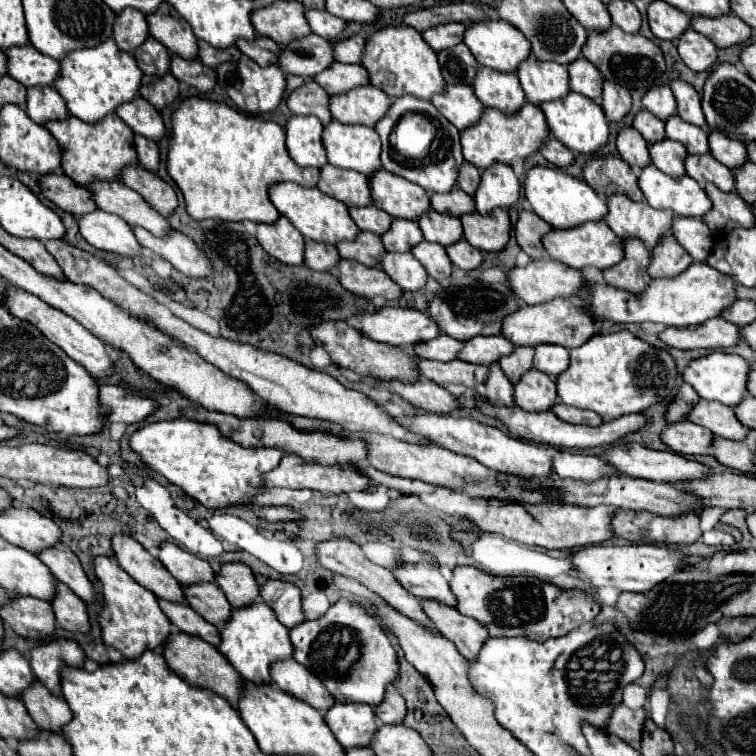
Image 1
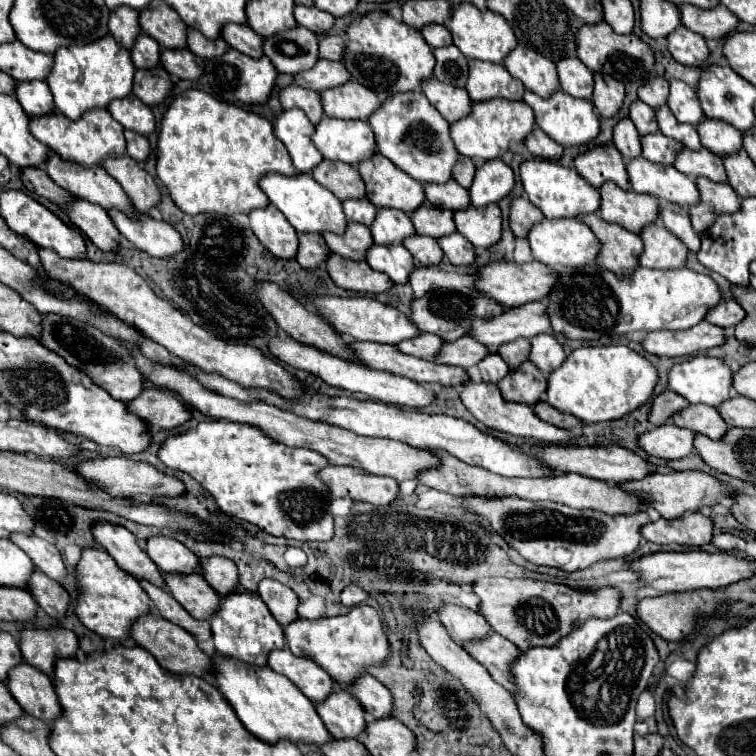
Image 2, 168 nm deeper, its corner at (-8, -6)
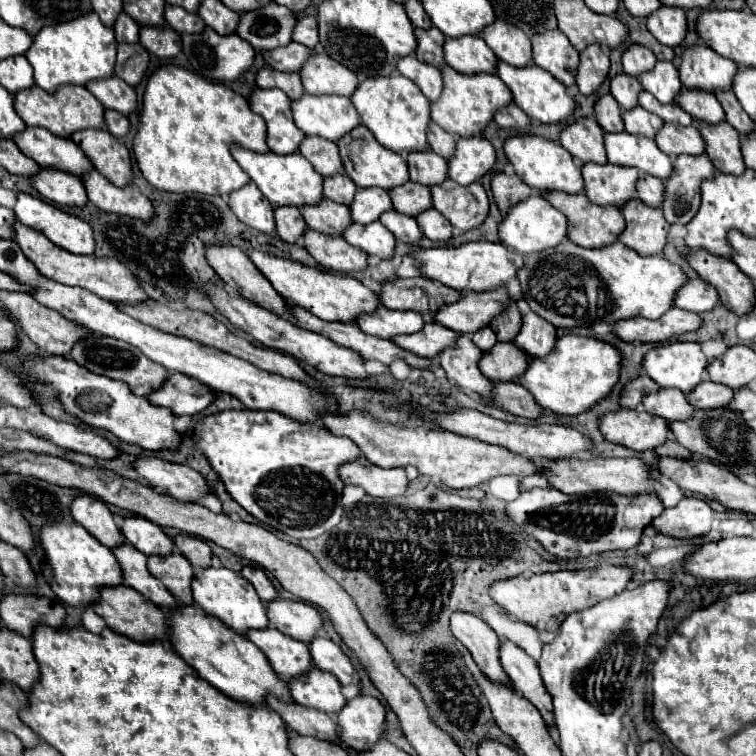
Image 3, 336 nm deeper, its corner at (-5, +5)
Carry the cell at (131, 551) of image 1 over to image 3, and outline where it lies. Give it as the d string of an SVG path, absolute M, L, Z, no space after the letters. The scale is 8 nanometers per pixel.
M78 495L70 505L70 513L74 521L94 535L102 545L114 549L122 543L122 533L104 501L92 495Z

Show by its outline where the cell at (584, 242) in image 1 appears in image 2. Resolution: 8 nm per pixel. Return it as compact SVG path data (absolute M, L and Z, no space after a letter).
M543 220L529 232L529 246L533 250L535 260L547 266L571 266L579 268L581 264L595 264L601 252L601 242L593 234L589 226L581 220Z

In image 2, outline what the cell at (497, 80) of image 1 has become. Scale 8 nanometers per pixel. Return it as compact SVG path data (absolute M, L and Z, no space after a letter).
M469 60L467 92L473 102L485 102L493 98L523 100L525 86L513 78L503 64Z

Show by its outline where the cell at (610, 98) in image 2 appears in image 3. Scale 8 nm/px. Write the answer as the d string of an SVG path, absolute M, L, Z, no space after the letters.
M588 45L580 53L580 63L576 69L576 85L582 95L592 95L608 75L608 55L600 45Z

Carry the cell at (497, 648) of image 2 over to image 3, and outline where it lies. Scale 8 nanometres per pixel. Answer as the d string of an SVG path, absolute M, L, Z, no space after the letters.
M504 639L500 643L500 661L502 669L508 673L514 689L526 697L546 721L550 733L554 731L554 711L552 711L552 697L542 685L542 677L538 673L538 663L526 655L516 643Z

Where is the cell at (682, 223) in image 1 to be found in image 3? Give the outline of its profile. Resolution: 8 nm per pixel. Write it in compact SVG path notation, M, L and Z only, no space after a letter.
M642 175L638 179L638 199L644 201L646 205L650 205L650 207L662 205L662 199L664 199L662 179L650 177L650 175Z

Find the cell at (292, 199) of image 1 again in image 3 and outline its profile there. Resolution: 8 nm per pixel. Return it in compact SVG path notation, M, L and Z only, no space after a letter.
M234 143L232 145L232 157L250 175L250 179L258 185L262 195L274 207L316 205L322 199L322 175L316 173L316 169L310 165L310 161L306 161L300 153L292 153L292 155L278 155L274 151L256 153L256 151L246 151L244 147Z

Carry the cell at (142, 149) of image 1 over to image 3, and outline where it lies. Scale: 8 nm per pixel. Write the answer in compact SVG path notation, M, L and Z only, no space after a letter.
M106 109L104 111L104 121L106 121L106 129L114 135L114 137L124 137L130 129L130 123L128 119L118 113L118 111L112 111L112 109Z

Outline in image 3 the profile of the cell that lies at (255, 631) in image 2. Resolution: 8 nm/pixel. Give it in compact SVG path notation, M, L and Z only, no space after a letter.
M206 567L206 569L194 569L192 579L192 597L198 607L202 607L206 613L218 617L222 623L226 623L230 629L242 633L248 629L264 629L268 627L266 617L266 605L256 595L254 587L236 571L230 571L226 567Z

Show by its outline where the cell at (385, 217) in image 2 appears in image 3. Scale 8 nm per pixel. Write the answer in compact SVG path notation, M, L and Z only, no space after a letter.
M358 189L350 203L352 221L362 225L376 221L388 209L392 209L392 201L384 189Z

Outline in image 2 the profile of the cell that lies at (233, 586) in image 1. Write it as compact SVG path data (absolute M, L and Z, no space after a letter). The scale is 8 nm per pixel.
M211 556L207 560L201 560L201 576L213 586L213 590L225 598L237 592L239 584L239 572L233 560L221 558L221 556Z

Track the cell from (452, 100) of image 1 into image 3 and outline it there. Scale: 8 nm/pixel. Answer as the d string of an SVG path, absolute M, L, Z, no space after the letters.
M406 55L406 57L402 57L402 61L398 61L398 73L404 75L406 79L414 81L430 101L436 101L440 97L442 75L436 67L418 61L414 55Z

